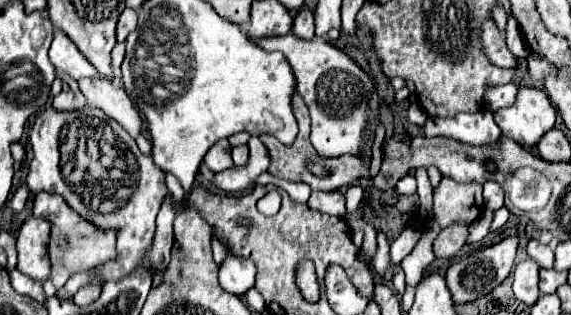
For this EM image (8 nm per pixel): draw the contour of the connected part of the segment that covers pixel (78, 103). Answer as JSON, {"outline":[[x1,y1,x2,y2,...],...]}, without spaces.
{"outline":[[62,91,60,95,54,97,54,107,56,109,66,109,66,111,74,111,74,109,82,109,86,105,86,97,74,91]]}

